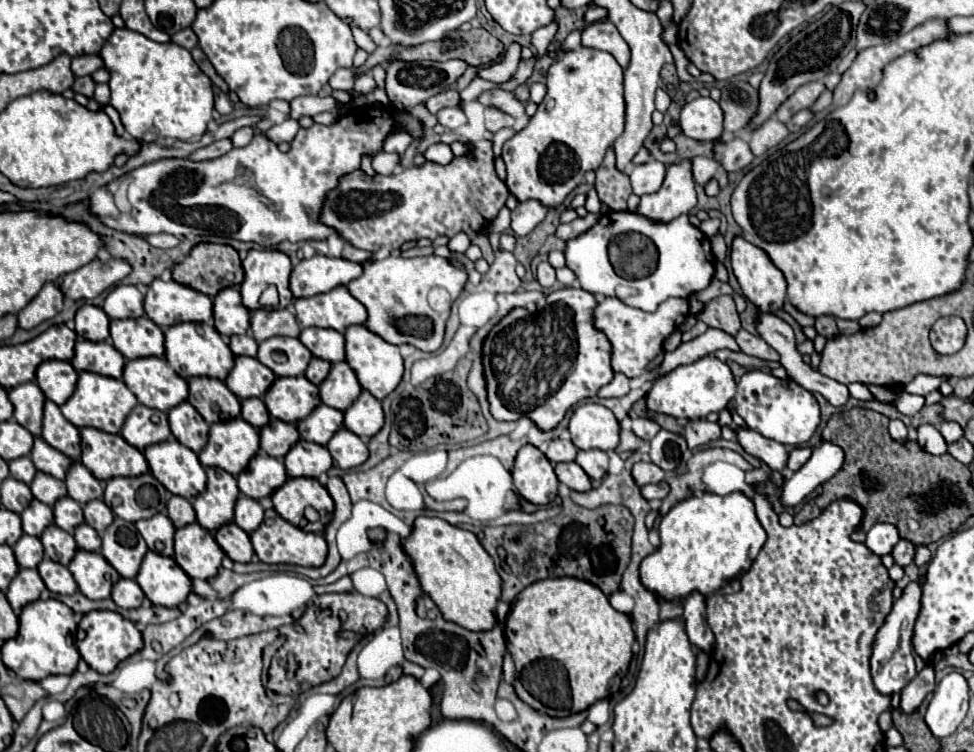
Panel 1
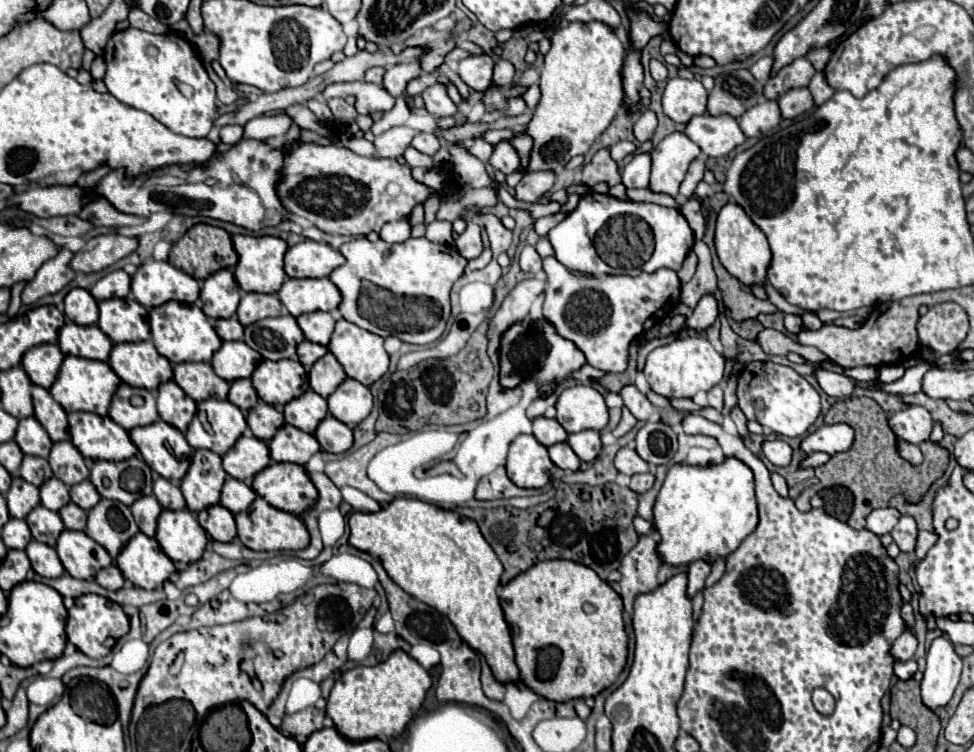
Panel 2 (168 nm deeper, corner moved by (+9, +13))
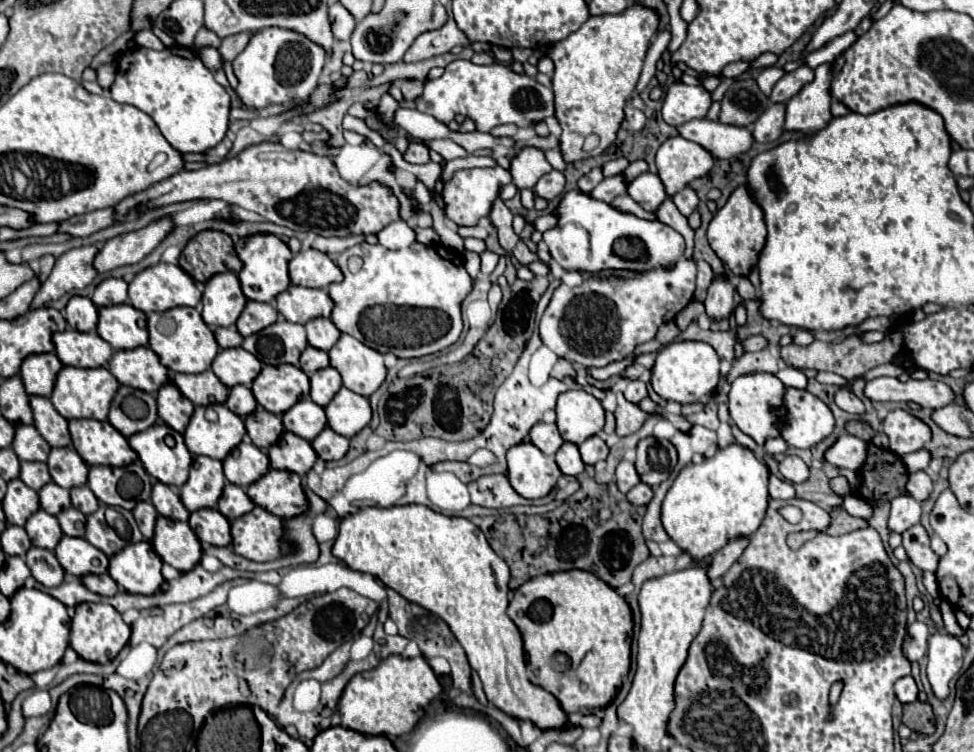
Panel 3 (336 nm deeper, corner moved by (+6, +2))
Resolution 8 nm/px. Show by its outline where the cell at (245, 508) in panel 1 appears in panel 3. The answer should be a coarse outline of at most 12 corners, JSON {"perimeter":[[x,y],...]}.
{"perimeter":[[225,485],[217,509],[229,521],[249,513],[255,503],[241,487]]}

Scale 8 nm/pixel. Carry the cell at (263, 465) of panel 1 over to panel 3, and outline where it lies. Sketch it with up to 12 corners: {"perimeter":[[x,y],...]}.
{"perimeter":[[243,441],[227,455],[229,483],[247,489],[269,471],[269,457]]}

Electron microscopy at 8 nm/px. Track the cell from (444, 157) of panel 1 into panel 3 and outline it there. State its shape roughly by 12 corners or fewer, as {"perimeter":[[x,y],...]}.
{"perimeter":[[411,141],[405,161],[419,163],[431,161],[429,149],[419,141]]}

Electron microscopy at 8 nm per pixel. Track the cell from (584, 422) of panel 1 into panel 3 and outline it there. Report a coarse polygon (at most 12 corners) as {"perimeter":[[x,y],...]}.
{"perimeter":[[585,391],[557,399],[557,427],[565,441],[601,433],[605,411]]}

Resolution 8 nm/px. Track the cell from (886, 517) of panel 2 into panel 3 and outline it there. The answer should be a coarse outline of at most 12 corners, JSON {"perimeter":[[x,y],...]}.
{"perimeter":[[909,495],[891,499],[889,531],[903,533],[921,519]]}

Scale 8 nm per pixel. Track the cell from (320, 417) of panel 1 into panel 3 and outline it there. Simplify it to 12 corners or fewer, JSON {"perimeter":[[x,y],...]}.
{"perimeter":[[303,399],[283,413],[287,431],[313,441],[325,427],[325,409]]}

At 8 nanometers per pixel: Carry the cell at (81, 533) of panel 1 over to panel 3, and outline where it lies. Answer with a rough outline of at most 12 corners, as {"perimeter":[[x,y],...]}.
{"perimeter":[[63,509],[59,525],[69,537],[85,535],[85,515]]}

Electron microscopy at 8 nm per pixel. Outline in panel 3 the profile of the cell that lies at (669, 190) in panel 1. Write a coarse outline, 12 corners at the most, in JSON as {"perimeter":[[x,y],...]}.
{"perimeter":[[671,137],[655,163],[665,193],[709,173],[701,145]]}

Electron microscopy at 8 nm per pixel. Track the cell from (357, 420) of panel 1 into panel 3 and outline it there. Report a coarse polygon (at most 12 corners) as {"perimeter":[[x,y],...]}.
{"perimeter":[[339,389],[329,427],[349,439],[371,421],[369,399]]}

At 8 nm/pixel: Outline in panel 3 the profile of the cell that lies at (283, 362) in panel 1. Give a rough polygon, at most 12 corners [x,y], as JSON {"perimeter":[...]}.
{"perimeter":[[277,323],[245,337],[263,365],[299,365],[303,325]]}

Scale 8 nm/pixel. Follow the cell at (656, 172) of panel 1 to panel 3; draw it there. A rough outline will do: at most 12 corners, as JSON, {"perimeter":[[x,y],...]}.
{"perimeter":[[641,173],[627,193],[645,209],[665,201],[663,183],[655,173]]}

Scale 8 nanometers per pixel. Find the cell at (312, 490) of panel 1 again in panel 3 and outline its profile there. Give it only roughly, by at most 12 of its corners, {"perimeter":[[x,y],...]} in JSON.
{"perimeter":[[269,469],[247,489],[281,519],[309,511],[301,477]]}

